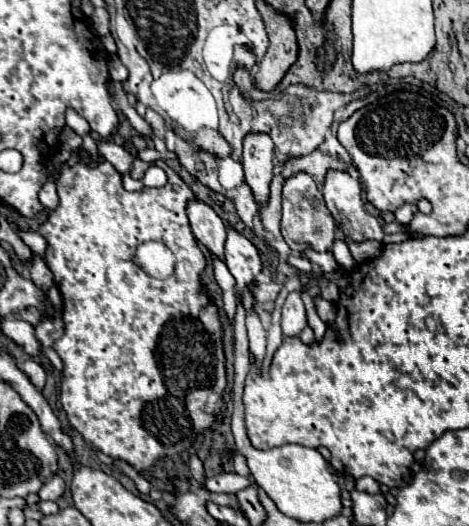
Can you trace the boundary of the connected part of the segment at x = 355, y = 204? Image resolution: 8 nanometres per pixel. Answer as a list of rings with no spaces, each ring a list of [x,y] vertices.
[[[328,172],[326,174],[326,184],[322,188],[324,194],[324,202],[326,208],[330,210],[330,214],[334,216],[336,224],[340,226],[340,230],[344,232],[344,238],[350,238],[354,242],[366,242],[366,240],[378,240],[382,243],[400,243],[409,238],[406,233],[384,234],[382,232],[382,224],[376,216],[370,216],[370,212],[364,206],[364,198],[362,198],[362,190],[360,184],[348,174],[348,172]]]

